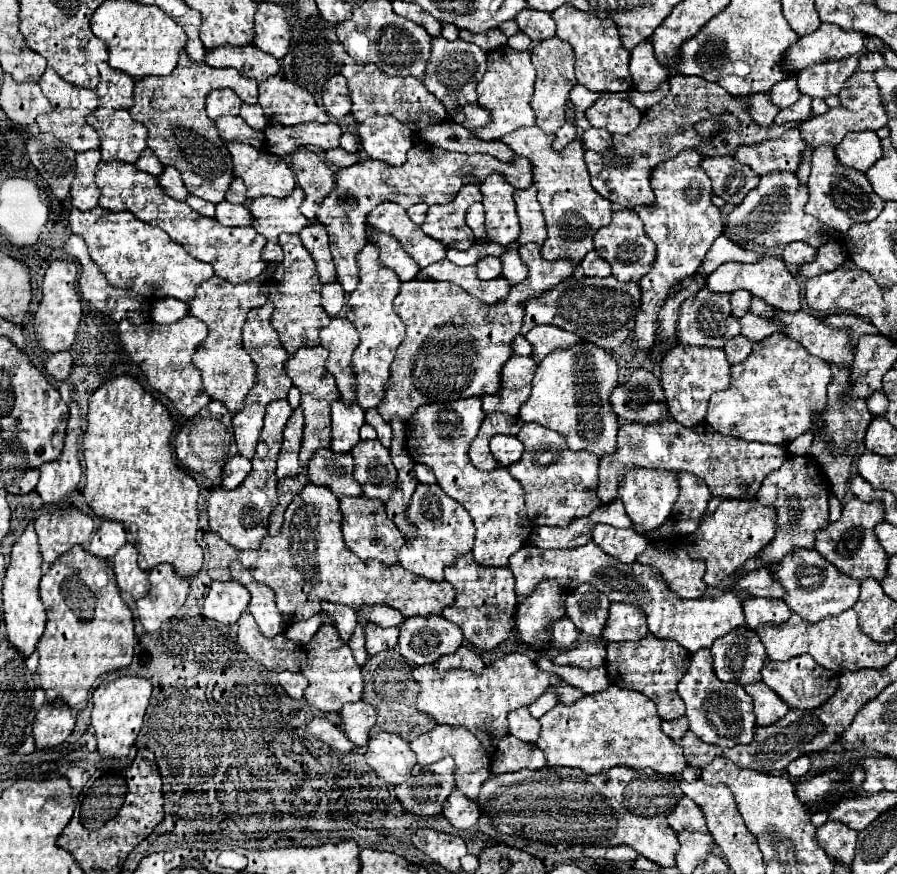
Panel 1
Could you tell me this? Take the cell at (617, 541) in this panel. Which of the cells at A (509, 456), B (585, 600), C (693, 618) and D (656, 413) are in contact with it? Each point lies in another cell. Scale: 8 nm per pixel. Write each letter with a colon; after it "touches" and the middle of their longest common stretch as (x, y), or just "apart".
A: apart
B: apart
C: touches (611, 555)
D: apart

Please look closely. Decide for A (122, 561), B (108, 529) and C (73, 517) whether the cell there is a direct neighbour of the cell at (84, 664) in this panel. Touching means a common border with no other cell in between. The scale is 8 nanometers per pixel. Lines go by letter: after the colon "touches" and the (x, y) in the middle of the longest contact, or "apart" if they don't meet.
A: touches (115, 578)
B: touches (96, 555)
C: touches (64, 554)

